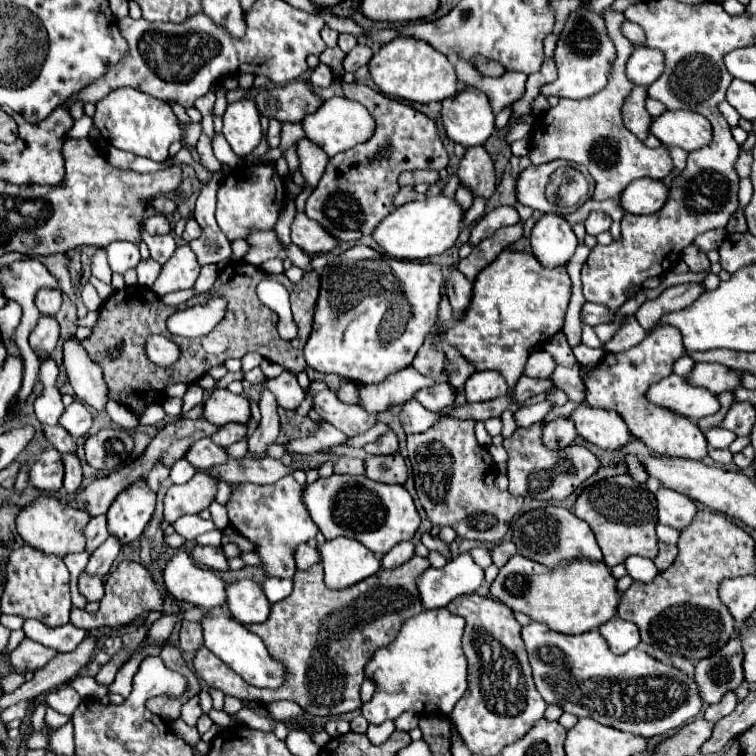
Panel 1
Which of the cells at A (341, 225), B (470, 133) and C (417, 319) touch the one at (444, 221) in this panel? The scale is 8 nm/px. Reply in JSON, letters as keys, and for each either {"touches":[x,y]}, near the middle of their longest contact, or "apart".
{"A":{"touches":[381,220]},"B":"apart","C":{"touches":[399,258]}}

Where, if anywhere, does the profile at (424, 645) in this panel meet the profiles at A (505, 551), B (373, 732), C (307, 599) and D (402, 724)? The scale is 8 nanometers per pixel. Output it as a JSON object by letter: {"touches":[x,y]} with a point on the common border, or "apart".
{"A":"apart","B":{"touches":[381,722]},"C":{"touches":[392,641]},"D":{"touches":[406,711]}}

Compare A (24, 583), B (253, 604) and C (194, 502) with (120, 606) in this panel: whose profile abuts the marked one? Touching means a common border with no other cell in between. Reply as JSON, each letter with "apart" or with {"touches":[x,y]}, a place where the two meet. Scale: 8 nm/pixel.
{"A":{"touches":[70,613]},"B":"apart","C":"apart"}

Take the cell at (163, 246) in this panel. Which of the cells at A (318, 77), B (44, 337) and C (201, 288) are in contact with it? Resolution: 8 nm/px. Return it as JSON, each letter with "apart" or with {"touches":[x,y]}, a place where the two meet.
{"A":"apart","B":"apart","C":"apart"}

